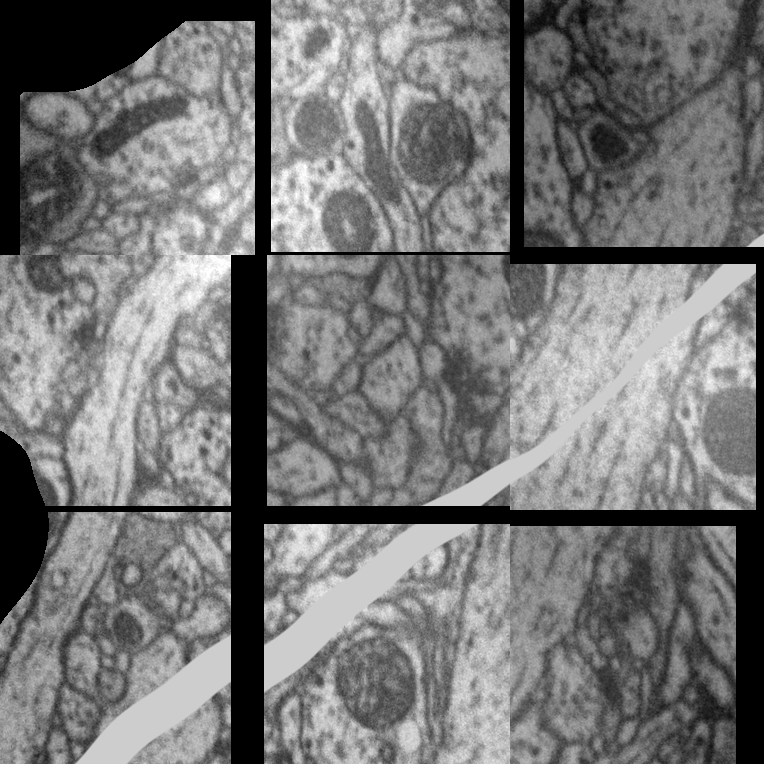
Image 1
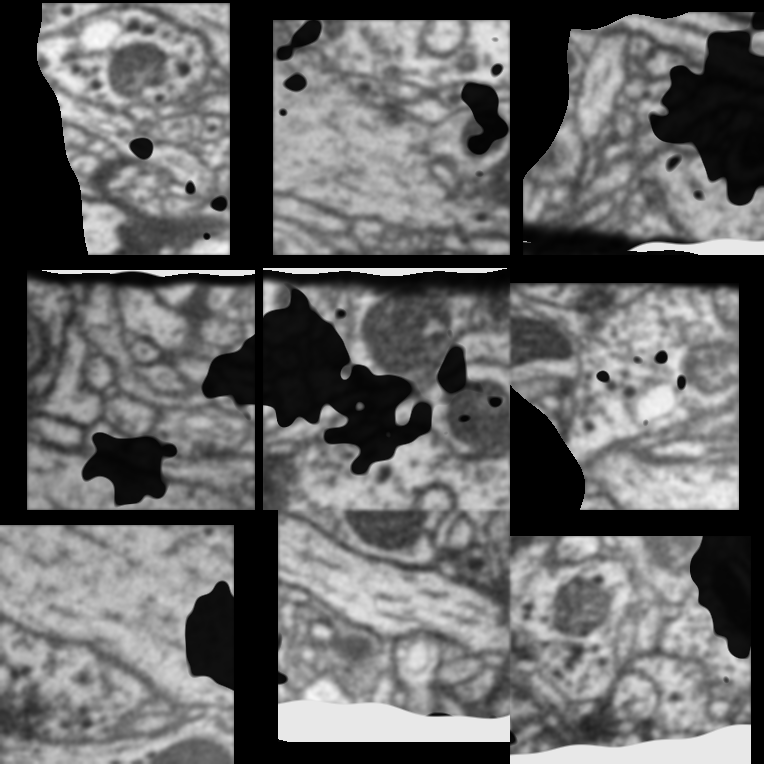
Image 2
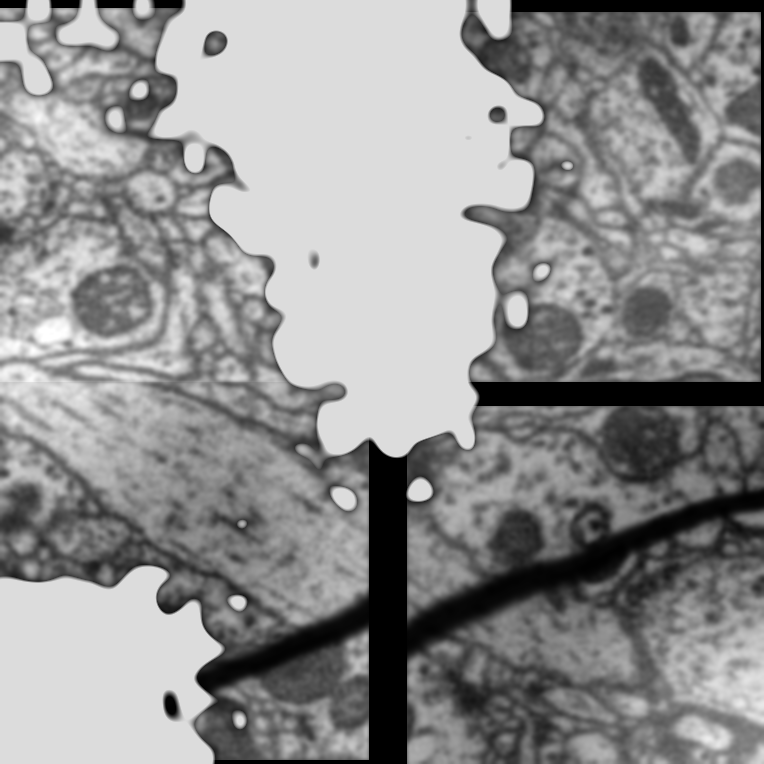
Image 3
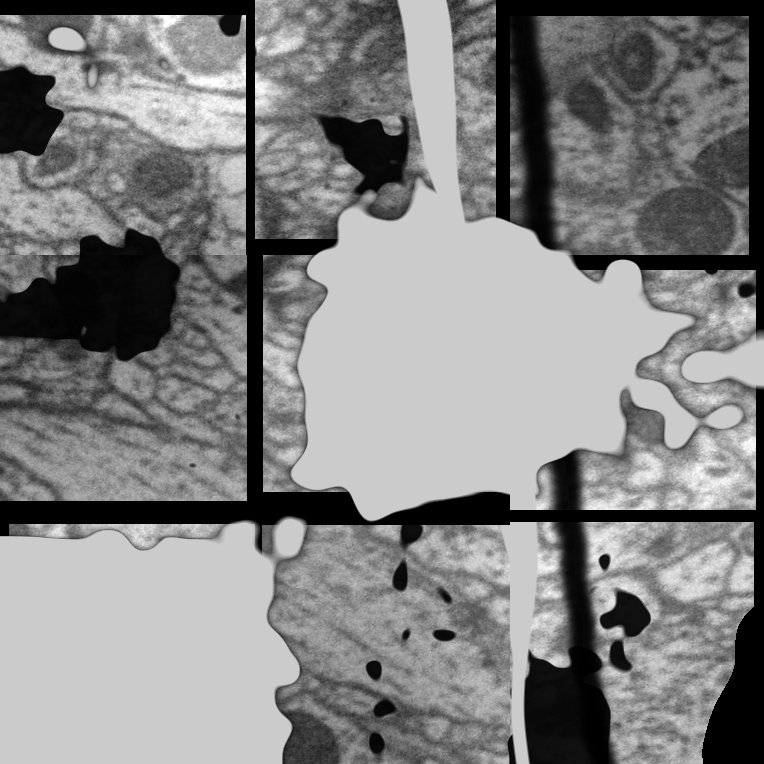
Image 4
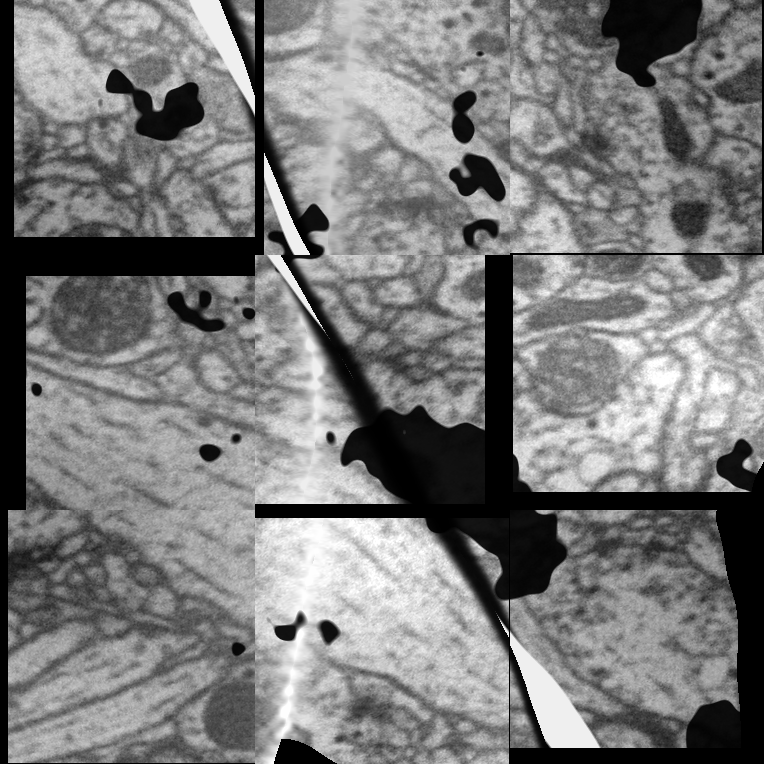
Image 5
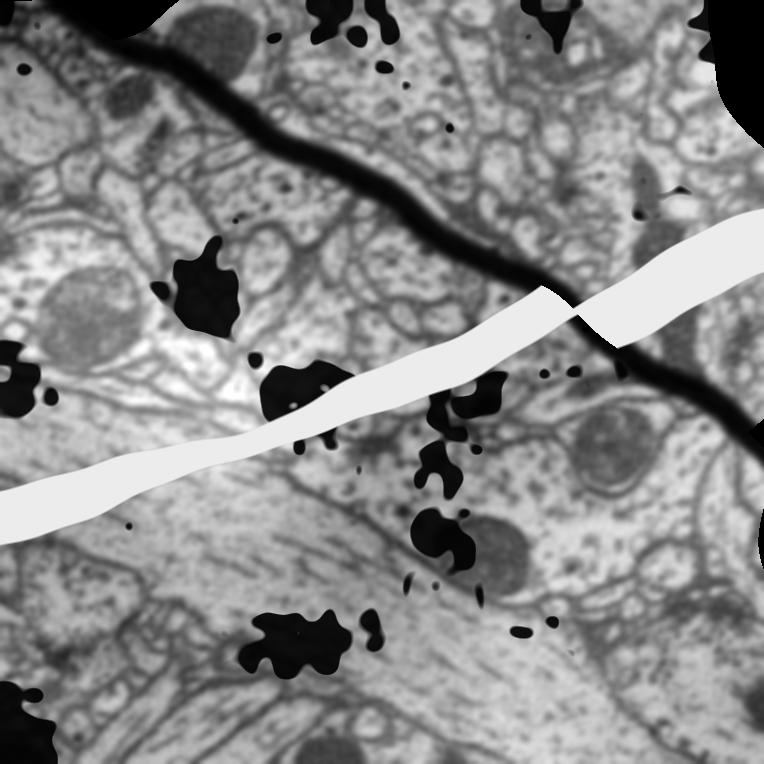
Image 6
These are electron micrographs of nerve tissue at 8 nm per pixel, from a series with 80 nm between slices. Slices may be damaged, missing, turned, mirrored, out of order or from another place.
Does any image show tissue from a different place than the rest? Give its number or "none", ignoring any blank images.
none

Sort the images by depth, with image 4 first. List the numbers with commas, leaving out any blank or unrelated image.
4, 2, 3, 1, 5, 6

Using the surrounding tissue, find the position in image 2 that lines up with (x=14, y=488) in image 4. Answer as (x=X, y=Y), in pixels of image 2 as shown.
(x=171, y=36)

